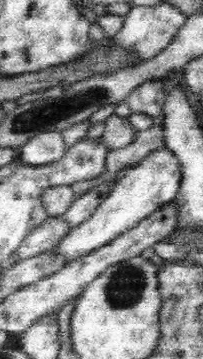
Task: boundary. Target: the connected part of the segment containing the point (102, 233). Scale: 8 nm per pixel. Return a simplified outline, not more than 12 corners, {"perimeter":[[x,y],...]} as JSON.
{"perimeter":[[163,143],[135,161],[63,239],[78,254],[107,245],[171,202],[177,156]]}

